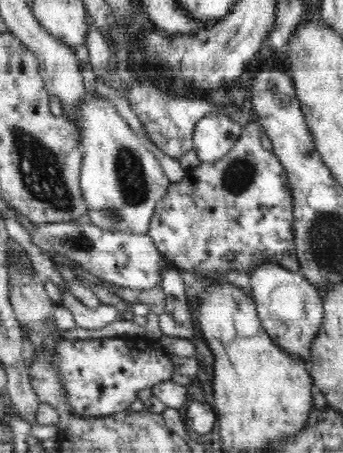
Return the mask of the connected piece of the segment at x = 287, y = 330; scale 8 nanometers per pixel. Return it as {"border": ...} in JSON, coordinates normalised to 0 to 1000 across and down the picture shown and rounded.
{"border":[[[773,576],[726,596],[746,684],[767,724],[808,764],[901,804],[901,773],[936,720],[945,684],[927,638],[875,600]]]}

